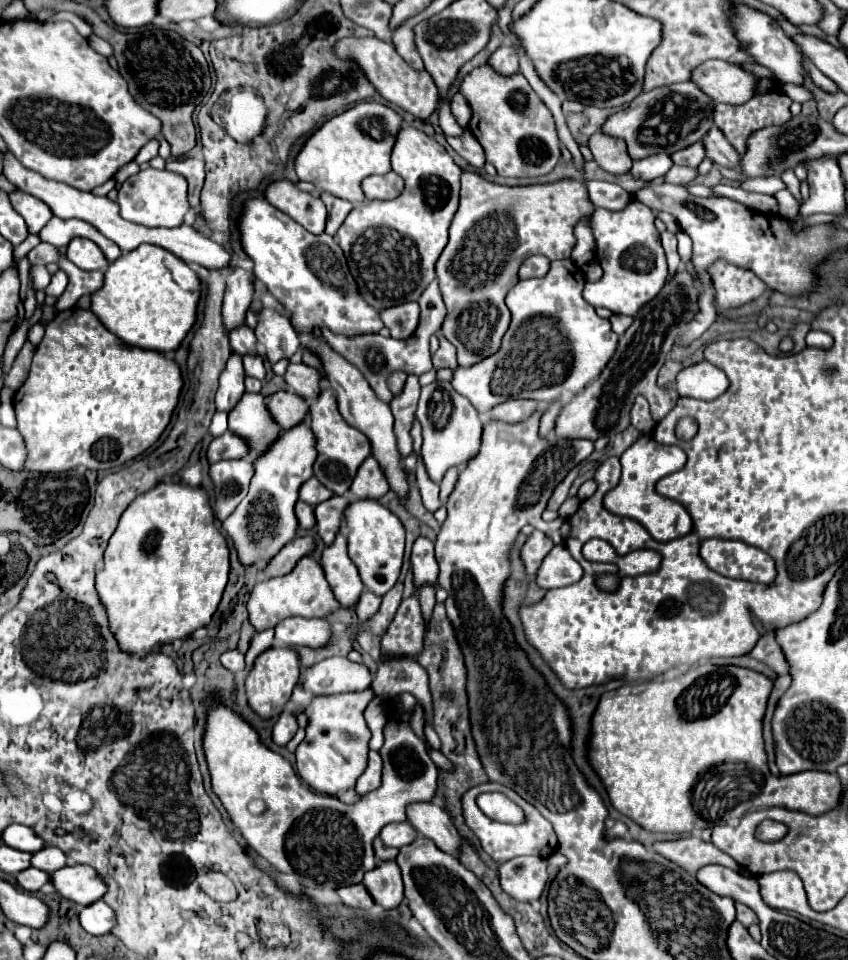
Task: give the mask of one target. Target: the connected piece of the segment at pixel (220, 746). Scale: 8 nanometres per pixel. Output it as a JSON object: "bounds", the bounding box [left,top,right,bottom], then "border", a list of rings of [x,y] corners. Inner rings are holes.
{"bounds":[204,702,438,888],"border":[[[214,702],[212,708],[208,710],[206,730],[204,730],[204,754],[206,754],[208,768],[210,768],[210,776],[212,776],[212,788],[214,788],[216,796],[222,800],[222,804],[224,804],[224,808],[226,808],[230,820],[232,820],[232,822],[236,824],[236,828],[242,832],[242,836],[244,836],[244,840],[248,842],[248,846],[250,846],[252,850],[256,850],[264,860],[268,860],[278,872],[296,878],[304,888],[338,888],[338,886],[358,884],[358,882],[362,882],[362,876],[364,876],[368,870],[372,870],[372,868],[376,866],[376,856],[374,856],[374,850],[372,850],[372,842],[374,842],[374,838],[380,834],[380,830],[382,830],[386,824],[390,824],[390,822],[404,822],[404,820],[406,820],[406,806],[408,806],[408,804],[414,804],[414,802],[430,802],[430,800],[434,798],[434,794],[436,794],[436,788],[438,788],[438,768],[436,768],[436,764],[432,762],[432,758],[428,756],[428,744],[426,744],[422,738],[418,738],[418,736],[414,734],[414,730],[410,728],[410,722],[412,722],[412,714],[398,712],[398,710],[394,710],[394,708],[388,710],[388,722],[386,722],[386,726],[384,726],[384,746],[378,750],[380,756],[382,756],[382,764],[384,764],[384,768],[382,768],[382,784],[380,784],[380,788],[376,788],[374,792],[368,792],[366,796],[362,796],[356,804],[344,804],[344,802],[340,802],[340,800],[334,798],[334,796],[318,794],[318,792],[314,792],[312,788],[308,788],[308,786],[296,776],[296,772],[294,772],[294,768],[290,766],[290,762],[284,760],[280,754],[274,754],[272,750],[268,750],[268,748],[260,742],[258,732],[256,732],[250,724],[246,724],[238,712],[230,710],[230,708],[226,708],[226,706],[218,704],[218,702]],[[256,802],[262,802],[264,808],[252,808]]]}

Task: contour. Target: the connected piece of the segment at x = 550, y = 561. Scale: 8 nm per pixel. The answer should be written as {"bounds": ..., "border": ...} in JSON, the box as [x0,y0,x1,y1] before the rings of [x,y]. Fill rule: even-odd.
{"bounds":[536,546,582,590],"border":[[[554,546],[552,552],[544,558],[536,584],[550,590],[550,588],[564,588],[568,584],[576,584],[582,578],[582,566],[570,556],[566,546]]]}

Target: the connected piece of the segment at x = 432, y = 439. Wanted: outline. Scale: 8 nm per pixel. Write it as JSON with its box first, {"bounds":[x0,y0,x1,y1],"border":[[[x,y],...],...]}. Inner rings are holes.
{"bounds":[416,382,482,484],"border":[[[432,382],[422,388],[416,418],[420,420],[422,438],[424,438],[420,456],[432,482],[438,484],[448,468],[466,466],[468,460],[472,460],[478,454],[482,422],[474,406],[468,402],[468,398],[456,394],[450,382]]]}

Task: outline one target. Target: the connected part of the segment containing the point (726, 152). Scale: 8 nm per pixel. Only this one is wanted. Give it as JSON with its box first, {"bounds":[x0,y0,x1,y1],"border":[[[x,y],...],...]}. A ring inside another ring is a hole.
{"bounds":[702,128,740,170],"border":[[[712,128],[712,130],[704,136],[702,142],[704,142],[704,146],[706,146],[706,156],[708,156],[710,160],[714,160],[714,164],[736,170],[736,162],[740,162],[740,156],[738,156],[738,152],[730,146],[730,142],[724,138],[724,134],[720,134],[718,128]]]}

